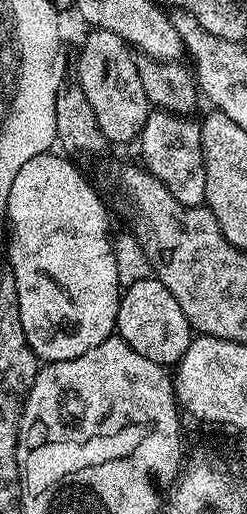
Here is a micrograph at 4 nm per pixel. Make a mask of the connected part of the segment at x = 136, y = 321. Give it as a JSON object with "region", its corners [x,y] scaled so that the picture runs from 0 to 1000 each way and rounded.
{"region":[[[619,537],[502,562],[478,589],[470,648],[534,683],[567,683],[583,698],[615,698],[615,706],[660,714],[713,712],[777,661],[777,642],[745,605],[729,605],[729,589],[713,589],[696,566]]]}

